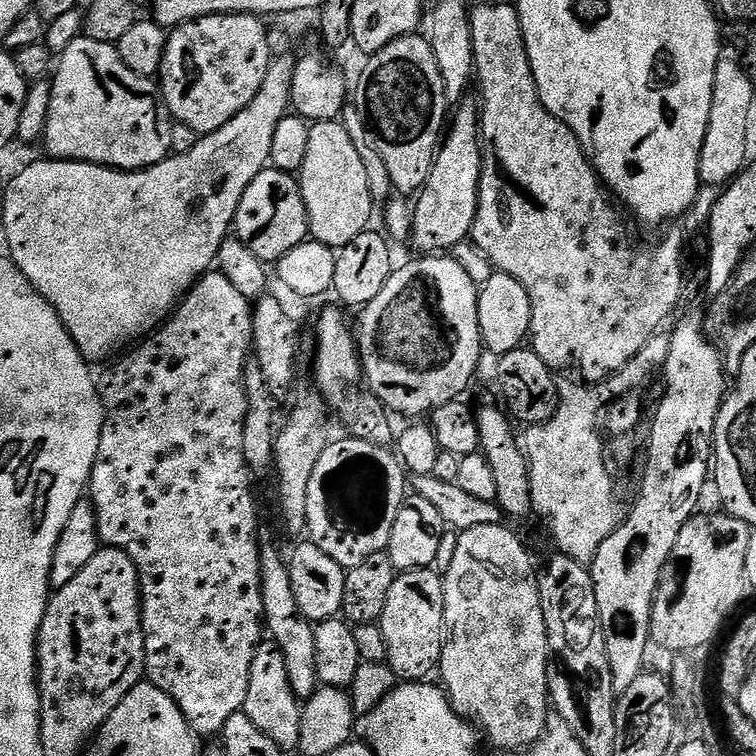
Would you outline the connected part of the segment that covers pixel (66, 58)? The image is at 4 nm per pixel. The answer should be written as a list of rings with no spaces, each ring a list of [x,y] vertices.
[[[83,34],[80,35],[74,42],[70,42],[70,46],[66,46],[64,52],[59,53],[58,67],[55,69],[50,83],[52,85],[50,114],[46,118],[46,130],[44,131],[42,148],[48,151],[45,153],[47,153],[51,159],[77,160],[83,164],[101,164],[107,168],[119,168],[121,172],[136,172],[139,168],[149,168],[158,162],[162,162],[172,152],[172,147],[170,146],[170,130],[172,129],[173,121],[164,118],[164,121],[160,124],[160,112],[162,116],[162,97],[157,81],[142,74],[134,74],[134,70],[130,70],[126,67],[122,62],[120,50],[117,45],[107,44],[106,42],[94,42],[94,38]]]

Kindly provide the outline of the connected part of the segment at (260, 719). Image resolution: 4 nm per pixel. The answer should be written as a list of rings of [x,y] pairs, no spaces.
[[[271,642],[261,643],[260,649],[254,654],[254,662],[250,666],[250,690],[246,690],[246,702],[244,703],[244,712],[280,748],[285,750],[296,750],[300,747],[300,710],[302,704],[297,700],[294,690],[290,690],[290,677],[286,674],[286,662],[282,659],[282,650]]]

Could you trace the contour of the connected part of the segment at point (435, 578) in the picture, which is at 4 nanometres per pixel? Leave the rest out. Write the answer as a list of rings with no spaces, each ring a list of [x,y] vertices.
[[[415,568],[396,577],[378,621],[386,638],[387,665],[400,682],[424,682],[440,667],[444,649],[444,582],[432,568]]]

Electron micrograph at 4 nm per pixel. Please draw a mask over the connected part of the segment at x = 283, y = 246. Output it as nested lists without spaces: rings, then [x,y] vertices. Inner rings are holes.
[[[271,166],[264,169],[246,186],[242,202],[238,202],[235,239],[241,240],[259,260],[275,262],[281,260],[294,246],[309,239],[308,211],[302,198],[300,181],[293,173],[280,172]]]

